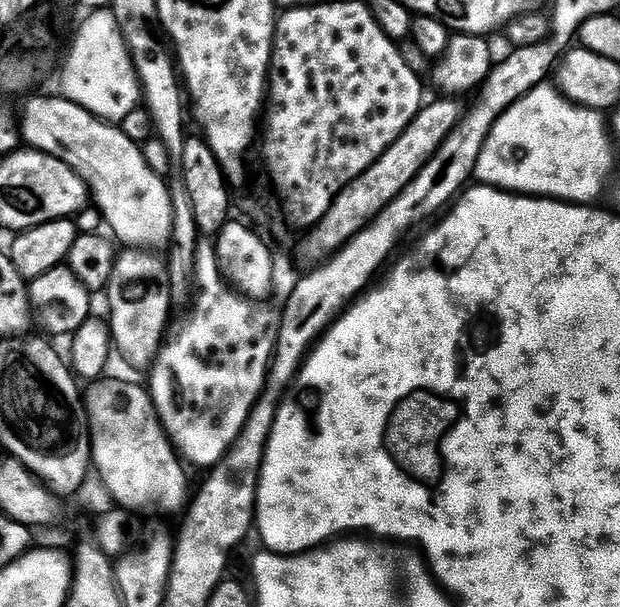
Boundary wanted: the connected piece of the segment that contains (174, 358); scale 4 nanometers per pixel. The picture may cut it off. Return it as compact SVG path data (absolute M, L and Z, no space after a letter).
M209 242L197 245L195 288L195 299L191 304L193 313L186 318L177 337L173 341L170 339L157 353L157 359L153 361L148 373L147 391L153 397L153 405L157 417L161 419L162 428L180 455L190 465L198 464L204 470L209 470L229 453L229 447L241 433L265 388L269 363L273 360L273 347L277 345L279 316L276 311L265 308L269 306L246 300L225 283L225 278L217 267L217 249Z

